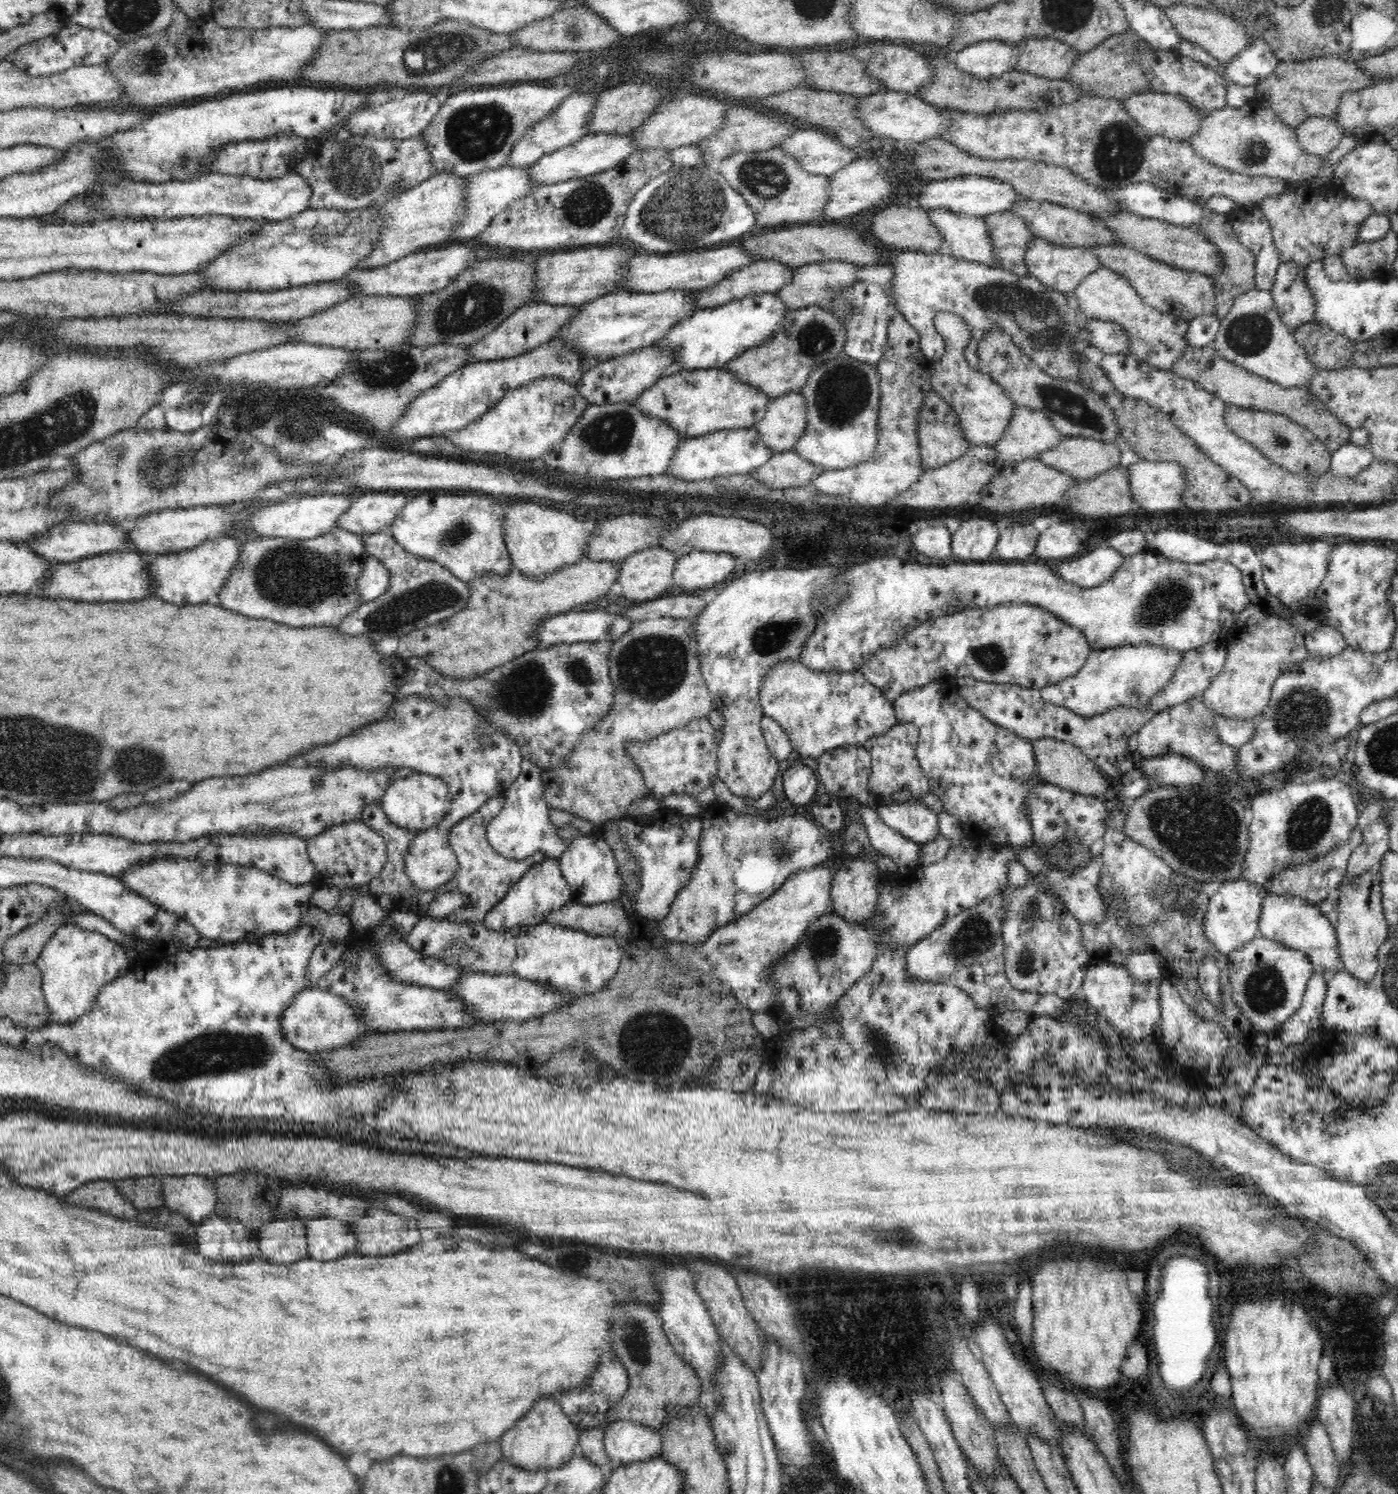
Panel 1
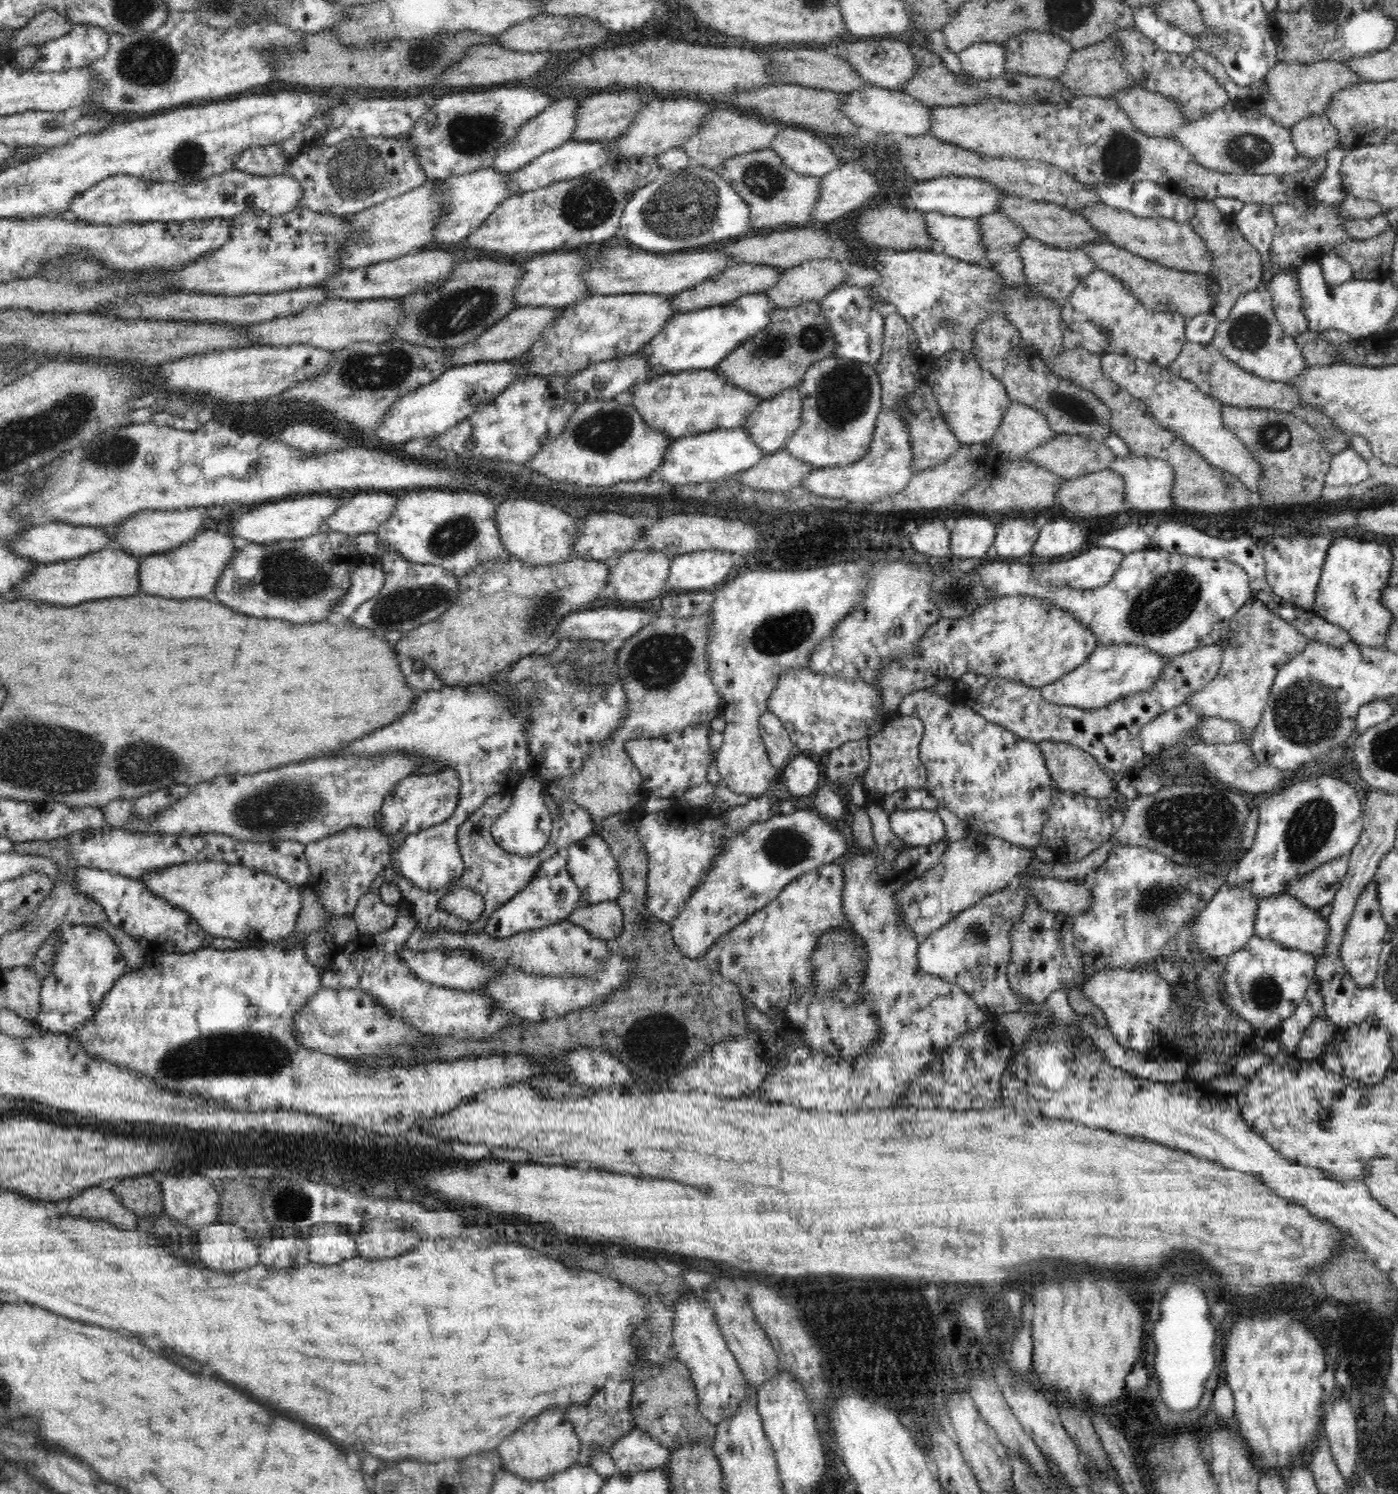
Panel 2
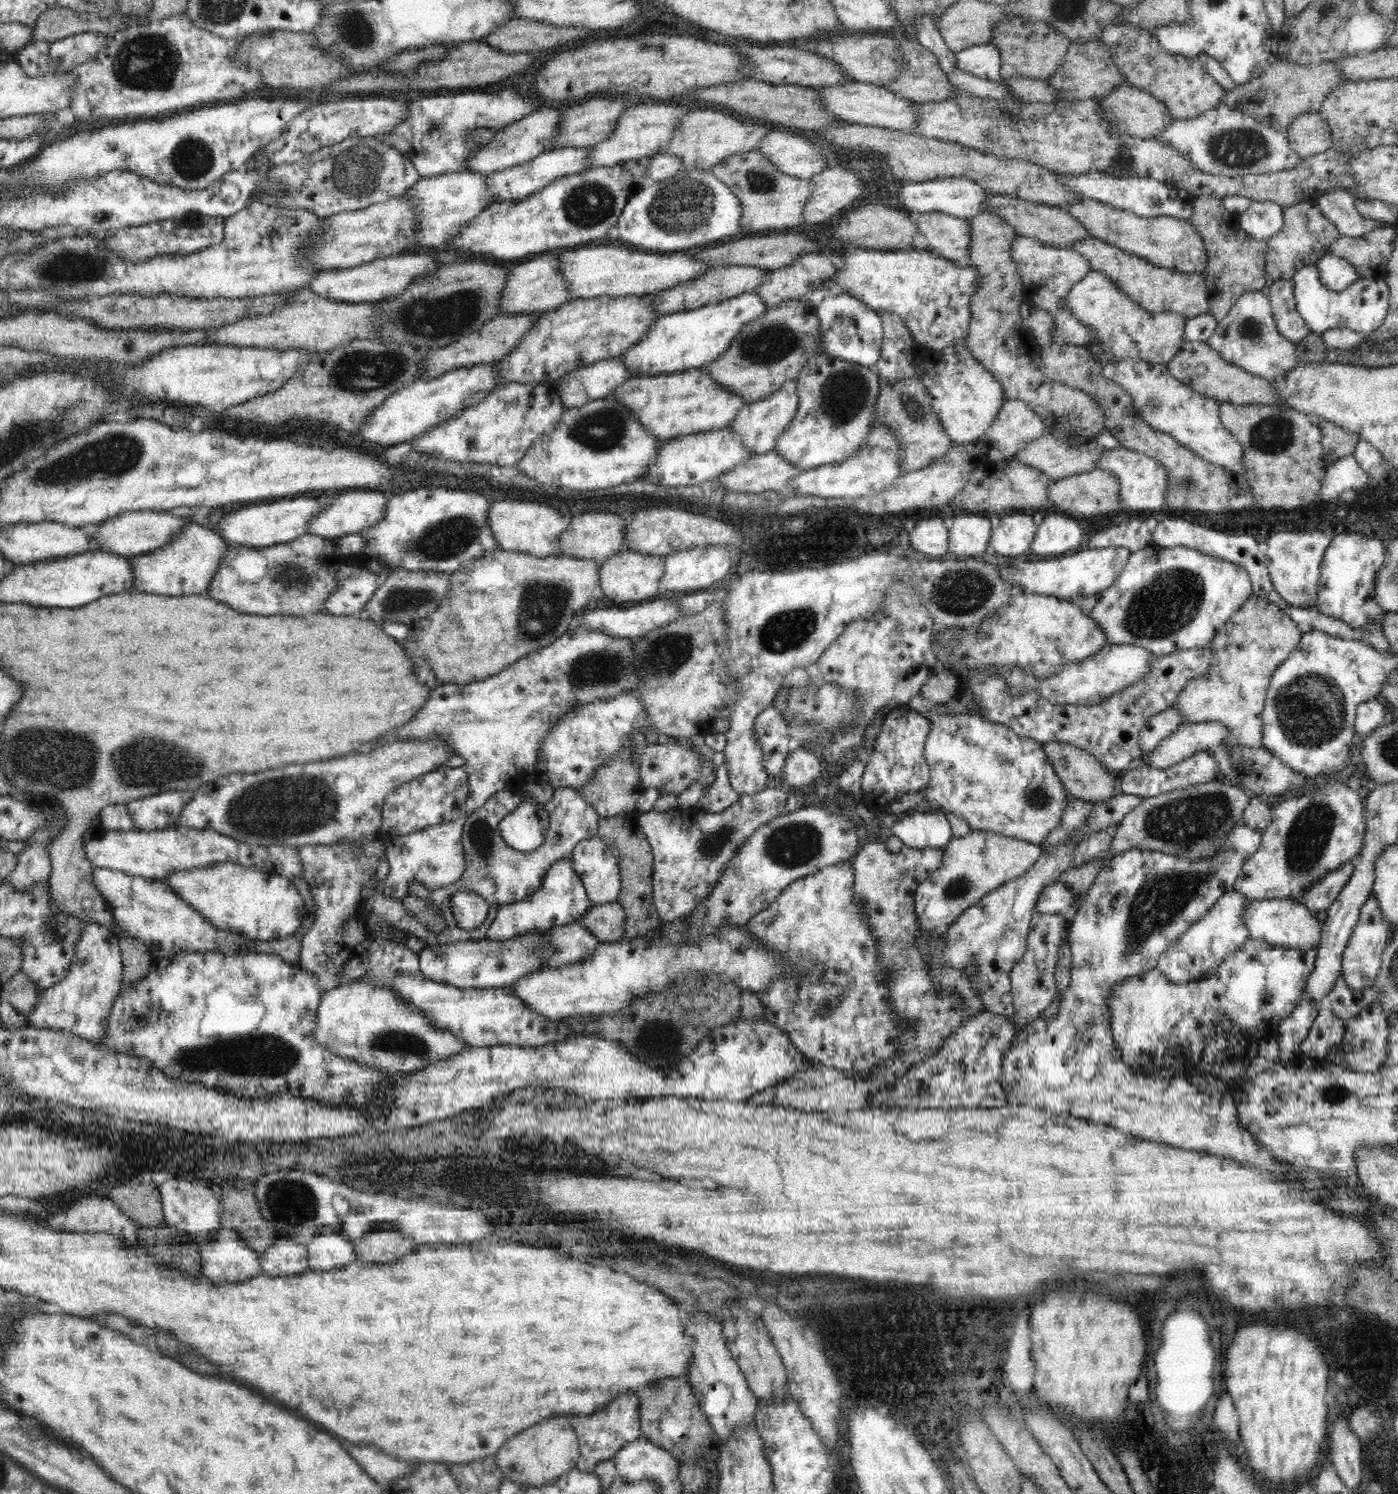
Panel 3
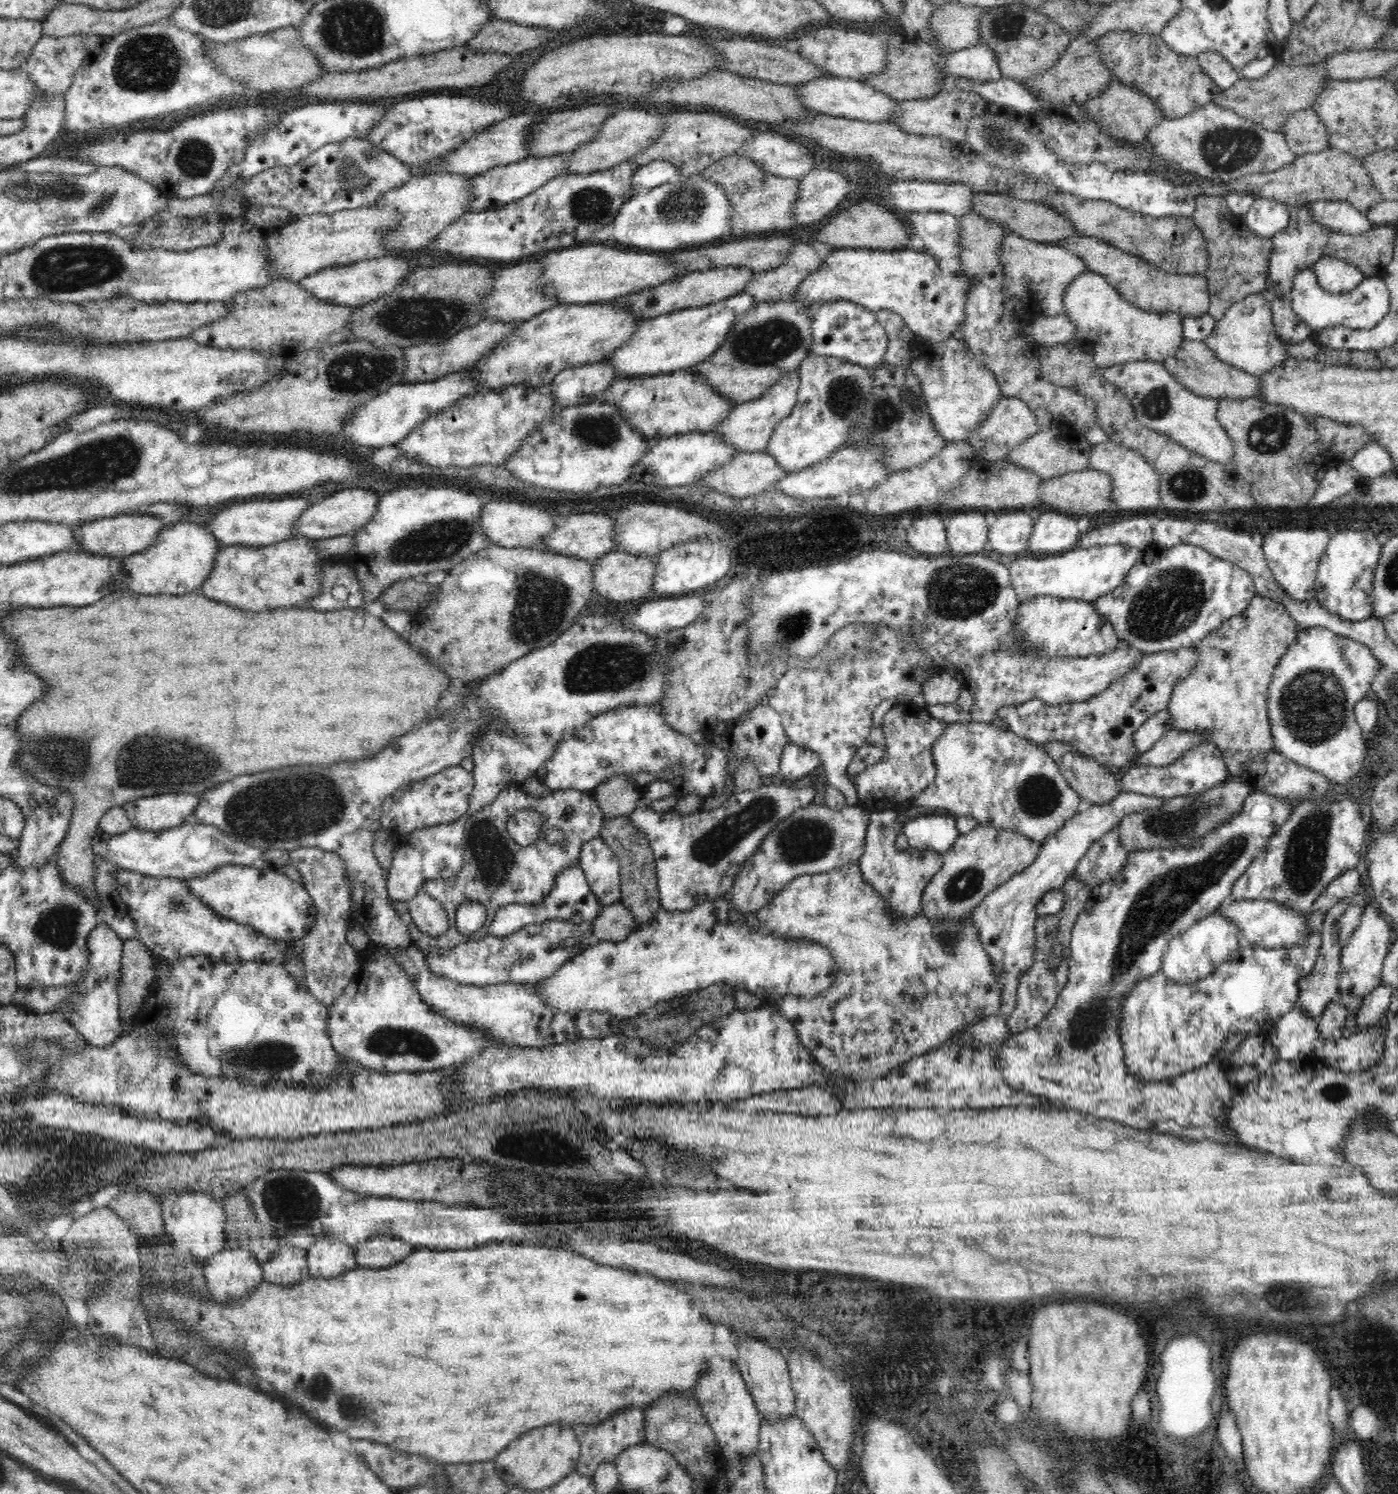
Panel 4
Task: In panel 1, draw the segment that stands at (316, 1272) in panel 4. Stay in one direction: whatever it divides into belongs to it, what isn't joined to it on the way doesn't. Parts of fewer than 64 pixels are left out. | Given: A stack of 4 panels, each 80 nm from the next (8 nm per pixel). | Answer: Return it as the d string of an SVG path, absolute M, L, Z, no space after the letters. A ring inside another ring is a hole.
M326 1215L302 1223L305 1226L310 1258L326 1262L352 1252L356 1254L356 1239L352 1236L350 1224L344 1224L342 1220L332 1220Z

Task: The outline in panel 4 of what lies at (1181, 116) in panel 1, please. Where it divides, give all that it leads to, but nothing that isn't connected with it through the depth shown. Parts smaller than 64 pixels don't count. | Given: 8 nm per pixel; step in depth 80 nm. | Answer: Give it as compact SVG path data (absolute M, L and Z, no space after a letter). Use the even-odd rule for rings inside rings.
M1120 80L1112 81L1100 97L1087 100L1085 108L1087 116L1098 124L1100 131L1104 131L1114 140L1122 139L1128 143L1146 142L1148 132L1165 120L1161 109L1152 99L1136 89L1121 84Z

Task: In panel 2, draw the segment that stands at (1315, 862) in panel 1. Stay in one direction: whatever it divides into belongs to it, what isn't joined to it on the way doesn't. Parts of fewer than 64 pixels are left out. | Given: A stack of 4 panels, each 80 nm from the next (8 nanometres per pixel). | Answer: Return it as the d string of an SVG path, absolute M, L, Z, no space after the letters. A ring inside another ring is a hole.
M1344 855L1321 864L1314 871L1291 880L1285 888L1285 893L1295 896L1308 908L1319 910L1333 901L1340 882L1348 872L1349 862L1349 855Z

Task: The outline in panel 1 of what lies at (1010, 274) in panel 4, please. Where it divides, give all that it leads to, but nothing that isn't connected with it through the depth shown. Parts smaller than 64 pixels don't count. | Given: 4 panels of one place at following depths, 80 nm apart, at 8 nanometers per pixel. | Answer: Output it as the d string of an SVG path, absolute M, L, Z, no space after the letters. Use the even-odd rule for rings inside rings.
M1038 237L1032 238L1028 242L1025 261L1030 276L1038 279L1042 285L1052 287L1052 290L1056 289L1062 294L1076 290L1085 276L1102 267L1100 257L1096 256L1090 246L1066 248L1062 245L1052 245L1047 240Z

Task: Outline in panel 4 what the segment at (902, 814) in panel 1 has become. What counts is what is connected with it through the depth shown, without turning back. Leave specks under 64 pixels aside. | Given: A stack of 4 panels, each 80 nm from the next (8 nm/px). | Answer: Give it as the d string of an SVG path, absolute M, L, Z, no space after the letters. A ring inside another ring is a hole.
M923 815L909 820L901 827L901 835L908 839L909 847L920 851L932 851L943 856L955 844L956 838L960 838L956 826L955 816L946 815Z

